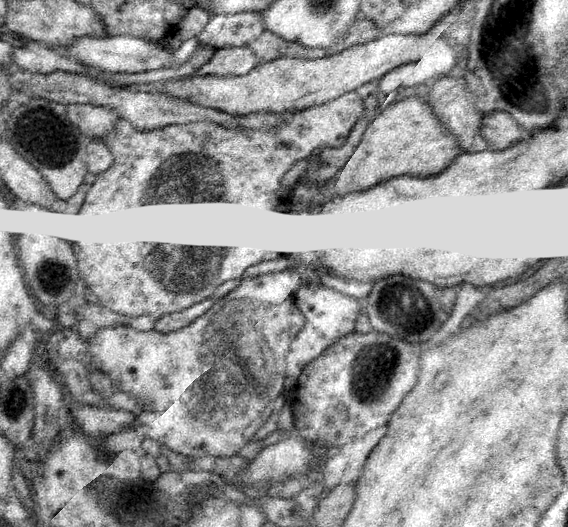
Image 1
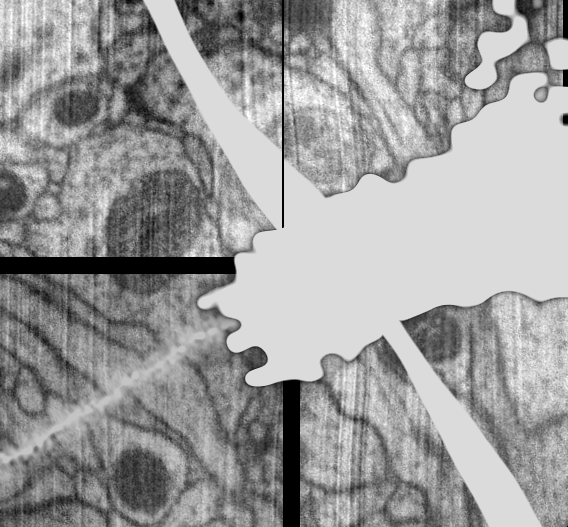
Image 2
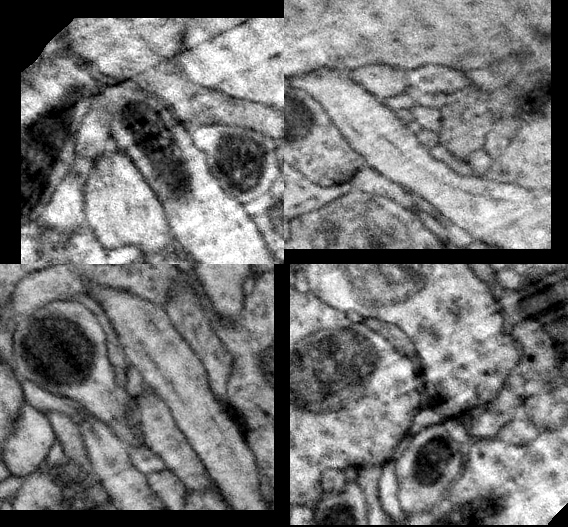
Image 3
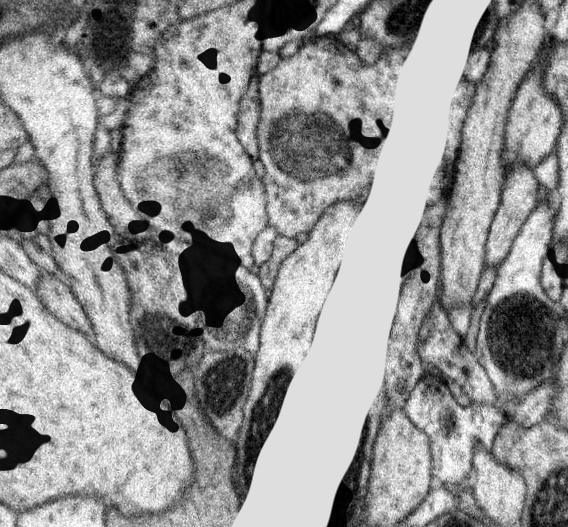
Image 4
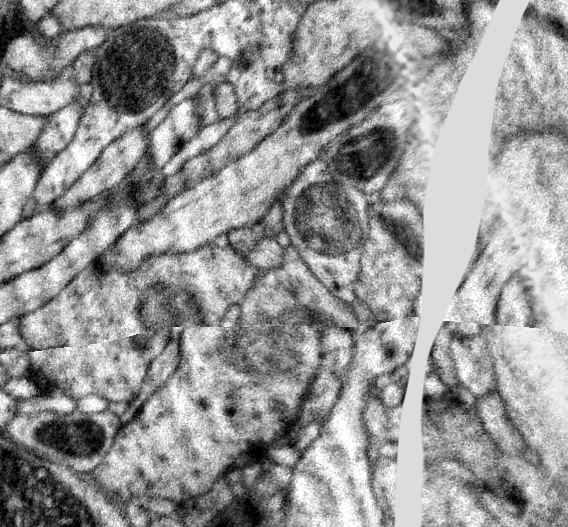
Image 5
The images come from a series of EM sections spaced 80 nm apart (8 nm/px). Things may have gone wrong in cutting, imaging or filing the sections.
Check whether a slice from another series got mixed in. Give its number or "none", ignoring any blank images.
none

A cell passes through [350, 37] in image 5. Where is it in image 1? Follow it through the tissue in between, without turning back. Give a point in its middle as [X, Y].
[406, 139]

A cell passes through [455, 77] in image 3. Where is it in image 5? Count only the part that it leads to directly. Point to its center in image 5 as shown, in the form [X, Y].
[473, 360]

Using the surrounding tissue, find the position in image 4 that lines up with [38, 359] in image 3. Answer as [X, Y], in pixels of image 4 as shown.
[538, 343]

